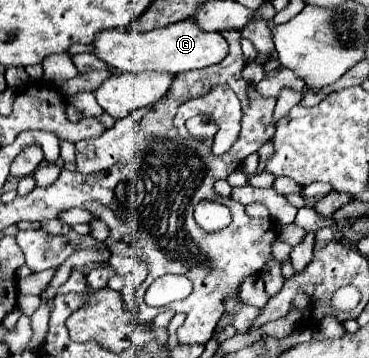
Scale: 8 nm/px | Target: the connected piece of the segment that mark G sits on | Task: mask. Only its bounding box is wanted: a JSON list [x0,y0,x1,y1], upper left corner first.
[93,20,229,74]

